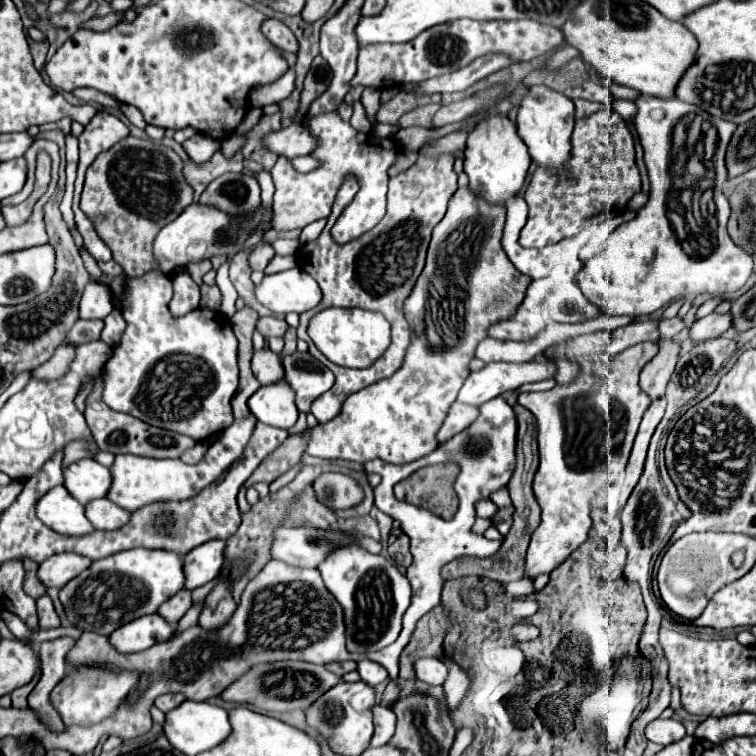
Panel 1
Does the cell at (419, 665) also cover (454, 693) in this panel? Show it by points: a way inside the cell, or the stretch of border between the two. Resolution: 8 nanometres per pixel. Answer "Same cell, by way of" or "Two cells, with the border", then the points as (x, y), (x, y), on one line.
Two cells, with the border (436, 657), (438, 658), (438, 660), (445, 661), (448, 667), (446, 679), (444, 680), (444, 683), (442, 685)

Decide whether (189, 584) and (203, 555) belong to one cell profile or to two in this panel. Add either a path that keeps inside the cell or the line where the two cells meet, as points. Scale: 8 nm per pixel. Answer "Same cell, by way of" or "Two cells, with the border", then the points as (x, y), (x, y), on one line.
Same cell, by way of (200, 573)

